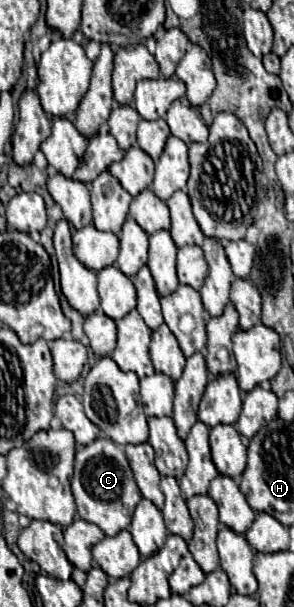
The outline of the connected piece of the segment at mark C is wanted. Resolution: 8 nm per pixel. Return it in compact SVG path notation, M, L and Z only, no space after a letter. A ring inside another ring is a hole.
M97 437L93 443L77 449L71 491L81 519L99 525L105 535L115 535L125 529L131 523L135 505L141 501L141 491L133 479L125 451L105 437Z

